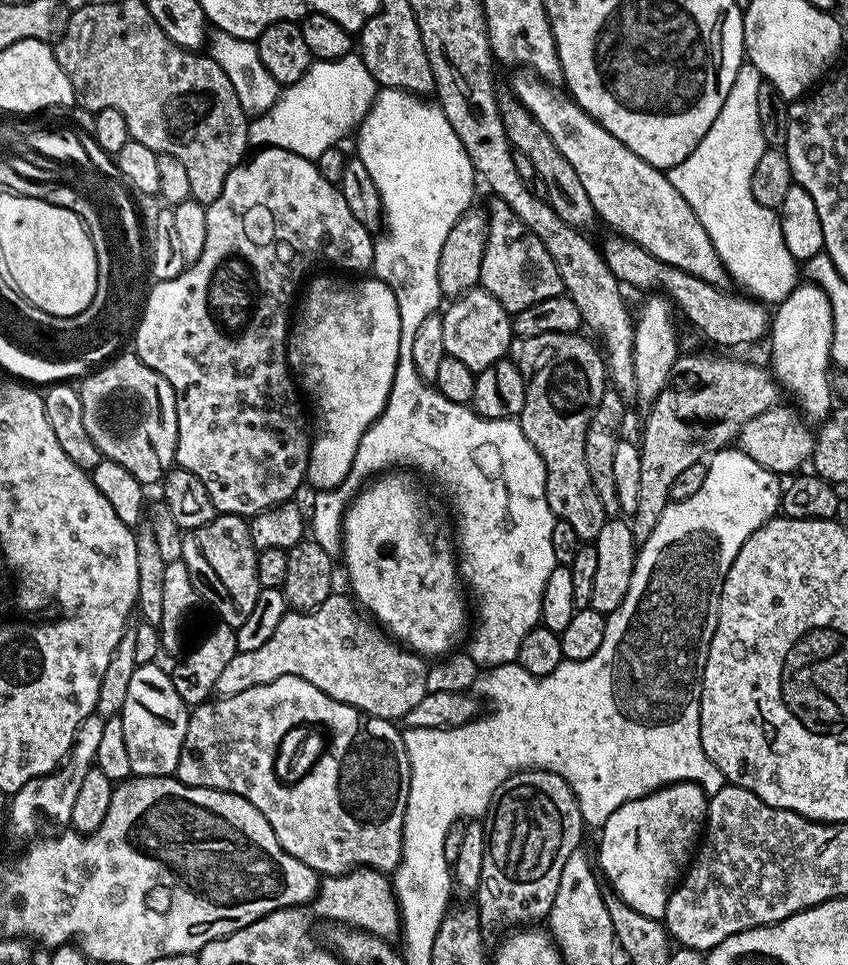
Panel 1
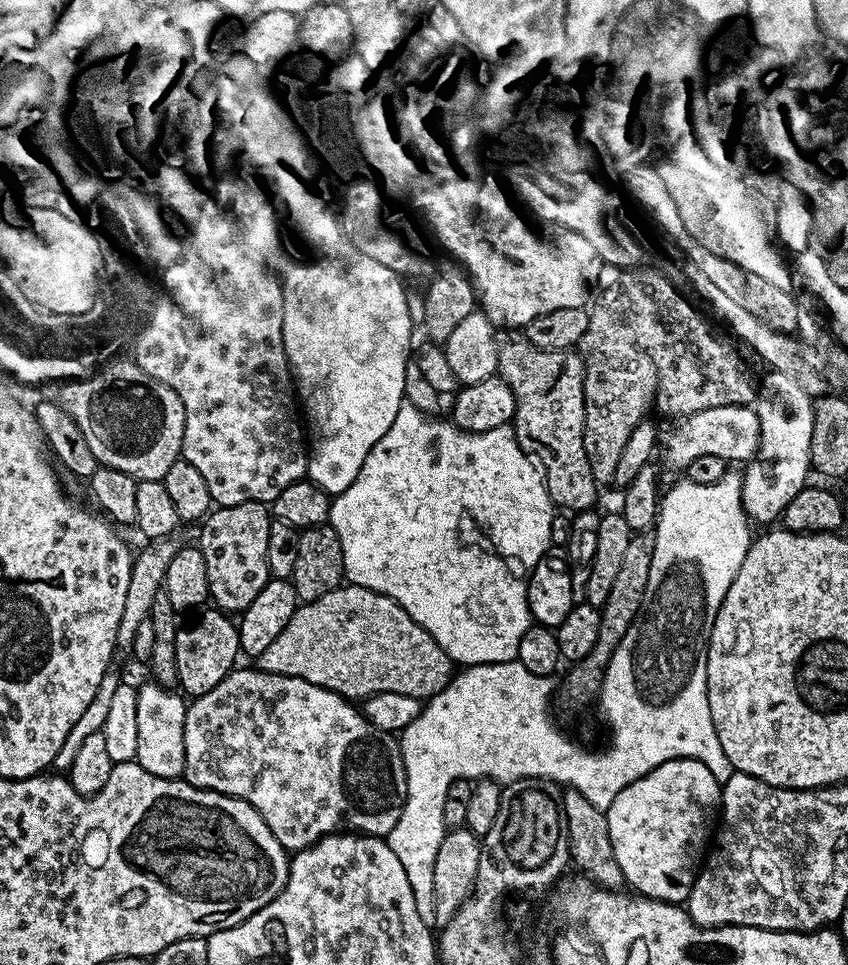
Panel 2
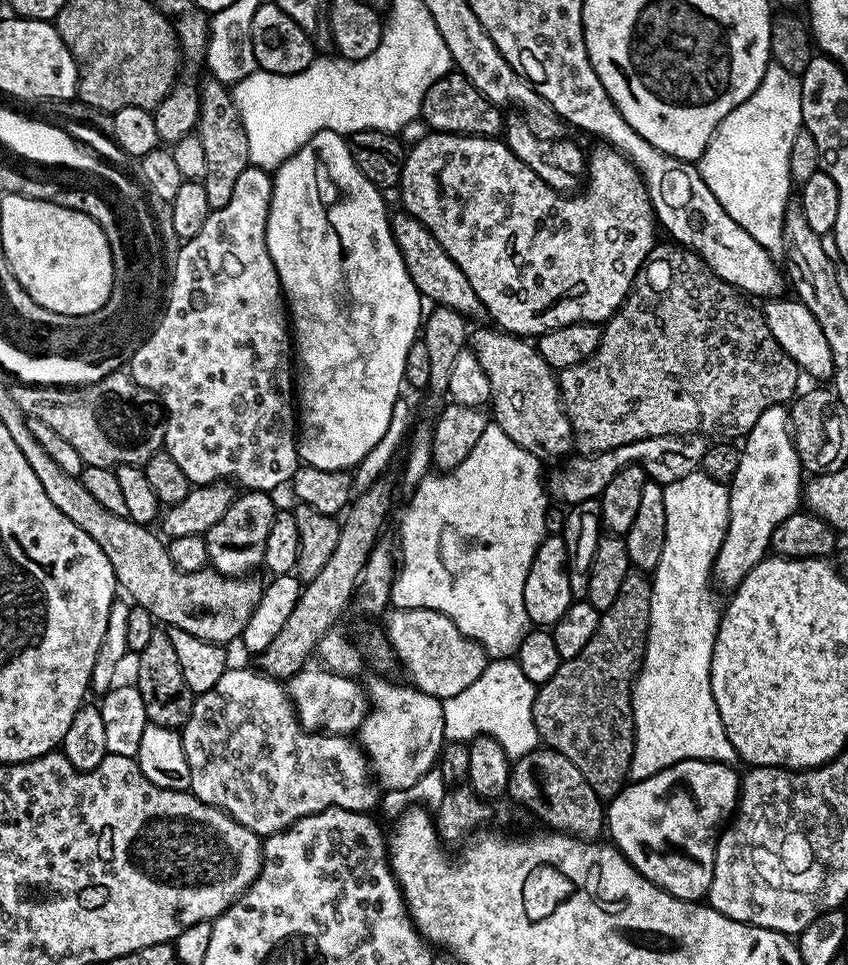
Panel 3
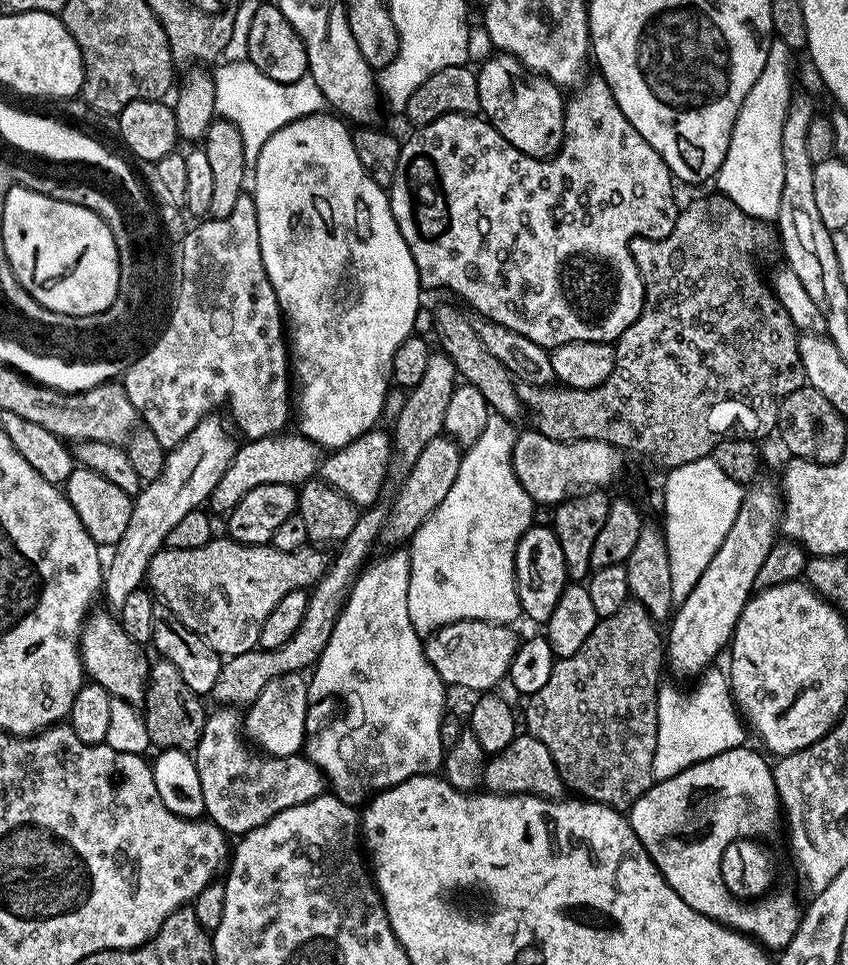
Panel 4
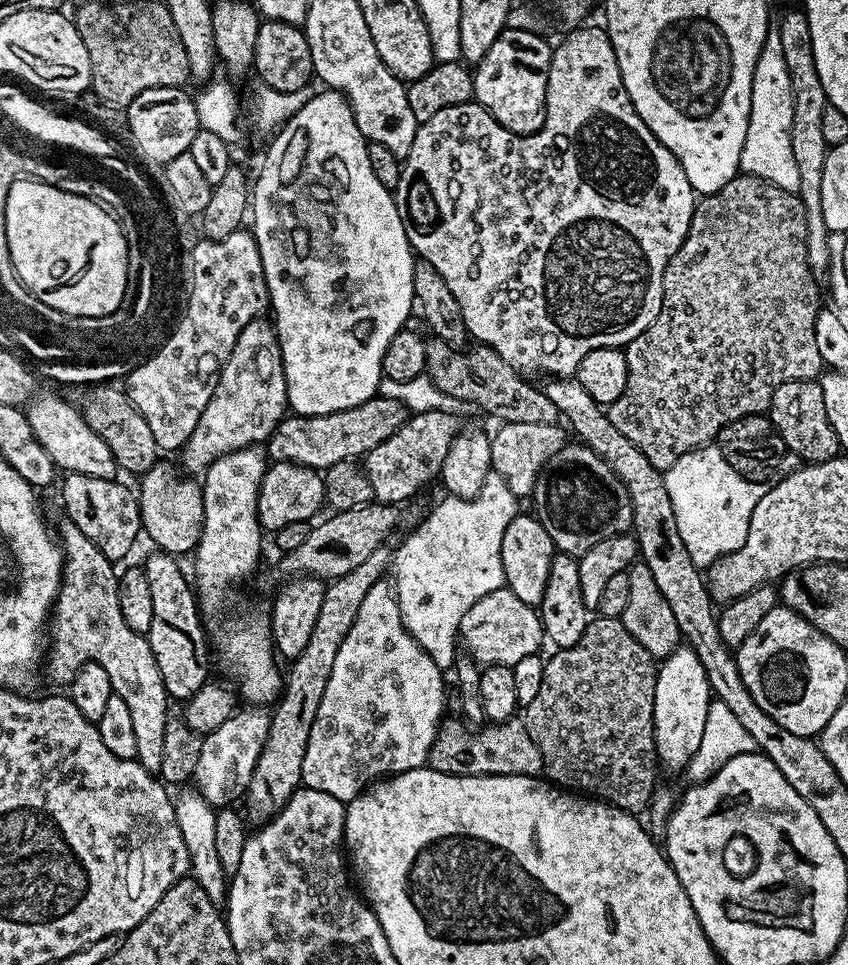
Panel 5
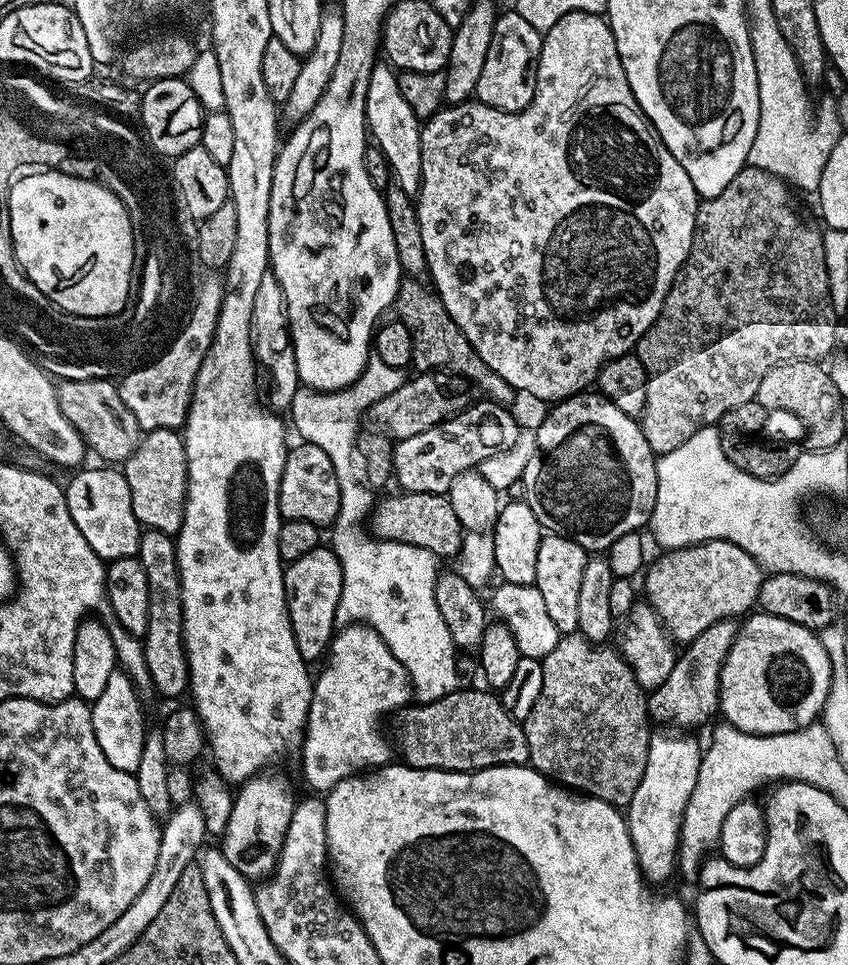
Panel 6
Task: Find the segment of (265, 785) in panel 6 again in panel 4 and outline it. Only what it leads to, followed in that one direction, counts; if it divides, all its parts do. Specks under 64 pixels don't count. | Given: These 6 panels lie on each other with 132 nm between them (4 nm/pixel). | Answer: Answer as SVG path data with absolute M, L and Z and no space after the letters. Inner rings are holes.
M447 434L435 436L426 442L422 454L418 454L418 462L414 462L410 474L399 481L397 488L400 489L397 490L396 497L390 500L388 517L380 531L383 543L388 543L388 546L404 546L411 541L422 522L426 522L426 518L434 514L438 506L442 506L446 494L450 494L450 486L454 486L454 478L458 478L461 455L460 445Z

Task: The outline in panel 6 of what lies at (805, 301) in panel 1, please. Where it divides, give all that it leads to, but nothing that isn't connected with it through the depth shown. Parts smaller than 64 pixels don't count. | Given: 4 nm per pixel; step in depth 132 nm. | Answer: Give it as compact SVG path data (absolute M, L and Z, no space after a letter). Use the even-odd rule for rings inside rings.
M692 734L653 735L646 754L646 774L626 806L630 842L634 846L640 874L649 885L664 884L678 872L680 828L683 815L699 778L702 744Z

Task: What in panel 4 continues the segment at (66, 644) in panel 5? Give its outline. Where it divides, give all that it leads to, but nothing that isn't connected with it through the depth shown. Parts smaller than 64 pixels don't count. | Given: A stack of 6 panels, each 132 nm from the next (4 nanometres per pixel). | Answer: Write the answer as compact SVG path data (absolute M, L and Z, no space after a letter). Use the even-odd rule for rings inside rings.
M93 611L84 622L84 630L80 633L80 660L84 664L85 673L95 683L101 684L111 696L118 700L125 700L128 704L137 706L143 705L144 692L148 689L148 666L150 656L147 656L145 649L130 634L122 630L119 619L111 611Z

